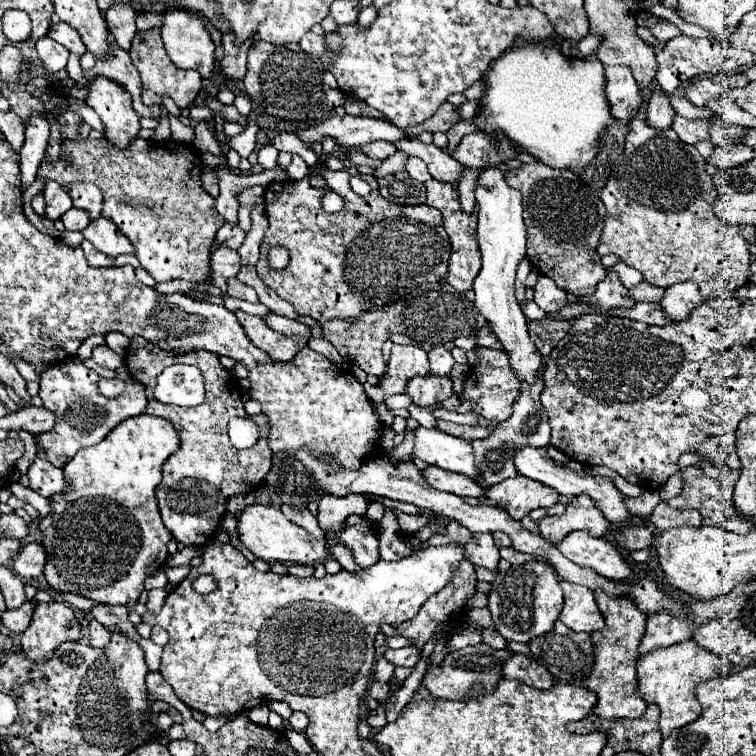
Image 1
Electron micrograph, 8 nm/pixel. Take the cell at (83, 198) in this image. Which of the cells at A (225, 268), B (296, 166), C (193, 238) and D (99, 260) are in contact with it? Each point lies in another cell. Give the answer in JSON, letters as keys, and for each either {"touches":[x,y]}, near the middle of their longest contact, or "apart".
{"A":"apart","B":"apart","C":{"touches":[93,184]},"D":"apart"}

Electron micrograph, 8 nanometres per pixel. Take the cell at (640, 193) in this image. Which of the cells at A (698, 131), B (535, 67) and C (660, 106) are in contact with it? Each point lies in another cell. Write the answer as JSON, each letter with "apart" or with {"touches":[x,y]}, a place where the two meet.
{"A":{"touches":[679,139]},"B":{"touches":[617,157]},"C":{"touches":[655,128]}}

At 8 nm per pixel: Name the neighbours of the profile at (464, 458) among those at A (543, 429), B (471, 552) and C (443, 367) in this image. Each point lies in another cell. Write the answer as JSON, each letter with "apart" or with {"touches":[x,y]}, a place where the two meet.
{"A":{"touches":[476,461]},"B":"apart","C":"apart"}

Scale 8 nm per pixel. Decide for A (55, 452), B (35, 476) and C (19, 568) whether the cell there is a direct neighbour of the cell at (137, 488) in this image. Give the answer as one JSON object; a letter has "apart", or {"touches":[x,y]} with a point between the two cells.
{"A":{"touches":[100,440]},"B":{"touches":[65,482]},"C":{"touches":[45,558]}}

